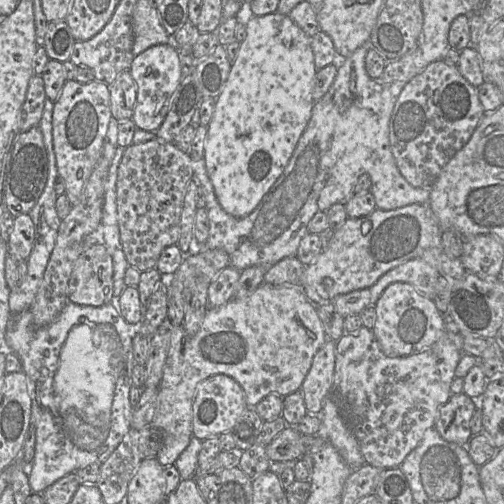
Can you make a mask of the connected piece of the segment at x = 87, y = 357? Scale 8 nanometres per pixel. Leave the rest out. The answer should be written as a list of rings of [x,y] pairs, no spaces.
[[[122,146],[116,148],[109,169],[100,224],[102,243],[106,246],[113,261],[114,298],[112,302],[102,306],[83,306],[68,302],[58,317],[48,326],[10,328],[9,324],[6,331],[5,348],[19,357],[32,401],[36,443],[34,459],[28,467],[28,478],[33,493],[43,493],[57,480],[90,464],[101,464],[131,429],[130,390],[132,387],[132,372],[135,366],[133,354],[135,329],[133,325],[125,321],[116,305],[116,299],[126,288],[124,276],[129,267],[120,239],[117,214],[118,167],[124,150]]]

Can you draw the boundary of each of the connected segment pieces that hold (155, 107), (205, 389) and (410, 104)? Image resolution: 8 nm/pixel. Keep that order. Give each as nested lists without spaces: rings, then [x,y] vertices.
[[[168,44],[151,46],[134,57],[129,71],[137,87],[132,120],[139,129],[156,132],[170,108],[173,93],[182,79],[179,52]]]
[[[216,374],[203,380],[197,387],[192,407],[192,434],[203,441],[233,430],[248,408],[245,392],[230,376]]]
[[[442,59],[434,61],[407,82],[395,104],[389,125],[391,151],[406,181],[413,187],[430,188],[447,163],[469,141],[485,113],[477,87],[462,76],[455,64],[447,64]]]

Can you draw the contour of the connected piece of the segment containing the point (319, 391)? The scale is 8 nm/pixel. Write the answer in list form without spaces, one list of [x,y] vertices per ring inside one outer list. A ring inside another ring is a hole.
[[[327,339],[315,354],[300,391],[308,413],[320,415],[334,381],[336,342]]]

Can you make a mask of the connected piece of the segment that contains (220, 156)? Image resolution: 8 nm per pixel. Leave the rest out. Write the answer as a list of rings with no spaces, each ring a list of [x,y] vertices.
[[[278,12],[256,16],[249,20],[246,25],[246,38],[241,42],[237,57],[231,65],[229,76],[222,92],[215,100],[215,108],[212,118],[207,126],[207,136],[205,138],[204,160],[206,171],[214,188],[216,198],[222,209],[228,214],[243,218],[252,213],[258,206],[264,195],[270,190],[279,176],[282,174],[296,145],[306,129],[312,114],[314,105],[313,90],[316,83],[317,68],[314,62],[314,53],[311,47],[312,37],[308,36],[289,15]]]

